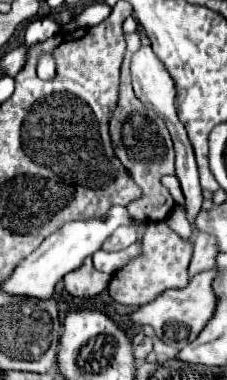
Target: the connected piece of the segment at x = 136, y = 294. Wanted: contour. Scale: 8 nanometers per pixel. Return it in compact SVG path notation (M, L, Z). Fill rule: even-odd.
M158 221L158 223L146 225L142 245L144 245L142 259L134 259L132 263L116 271L108 287L110 295L118 303L124 303L130 307L146 305L154 297L158 297L162 291L184 287L188 283L188 265L192 259L192 241L190 239L182 239L166 225L166 221Z

